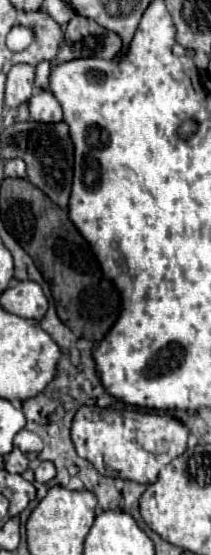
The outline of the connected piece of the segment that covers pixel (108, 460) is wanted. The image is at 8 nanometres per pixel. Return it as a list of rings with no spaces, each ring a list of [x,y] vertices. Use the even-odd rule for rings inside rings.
[[[80,407],[72,421],[72,441],[80,457],[88,459],[98,473],[150,485],[158,479],[162,465],[186,451],[188,427],[170,415],[144,413],[136,409]]]

